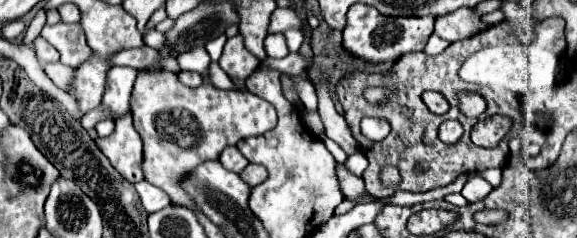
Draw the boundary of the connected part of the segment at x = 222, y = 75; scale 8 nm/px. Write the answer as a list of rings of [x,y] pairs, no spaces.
[[[216,62],[210,64],[210,80],[212,85],[217,88],[224,90],[235,89],[234,83]]]

